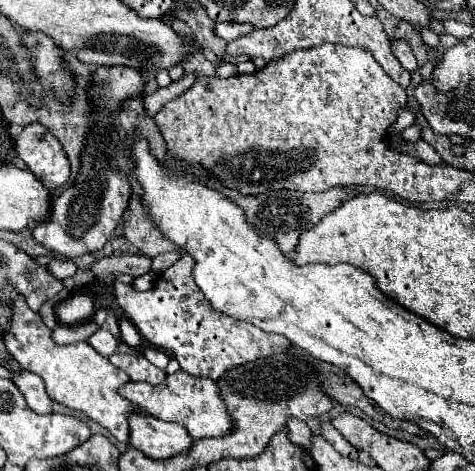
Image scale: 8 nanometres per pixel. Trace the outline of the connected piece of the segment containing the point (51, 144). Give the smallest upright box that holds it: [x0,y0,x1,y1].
[17,123,71,189]

